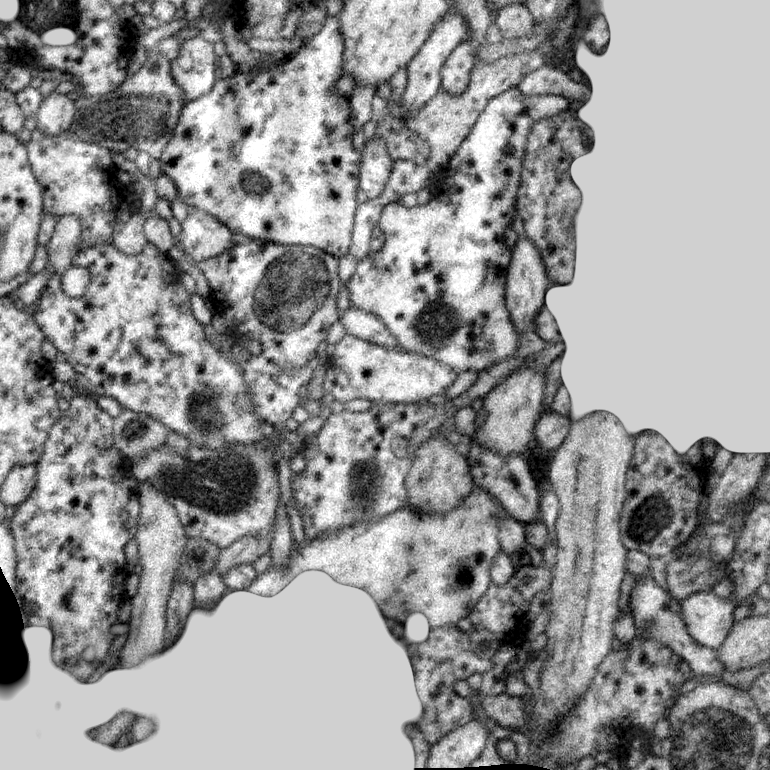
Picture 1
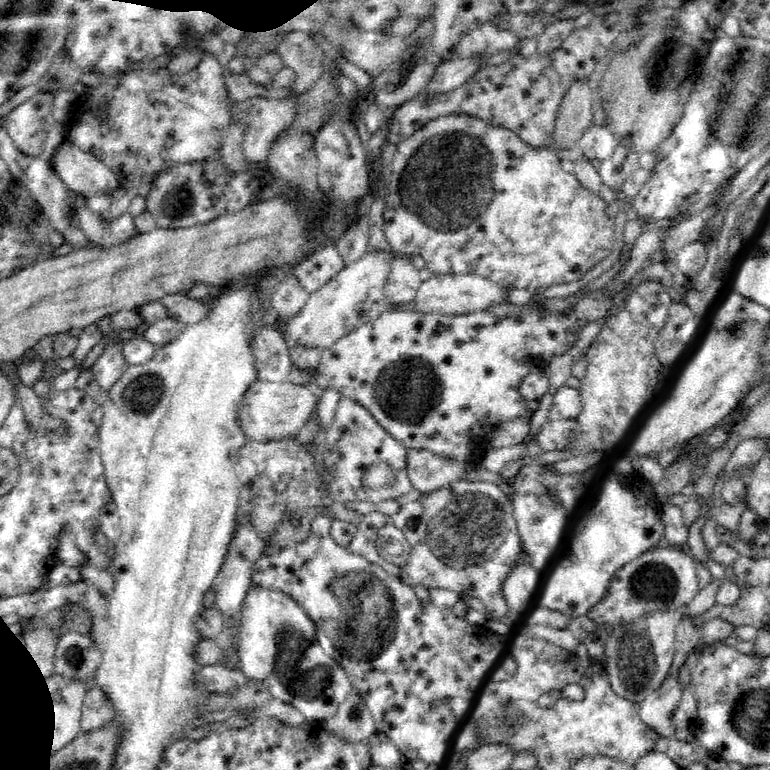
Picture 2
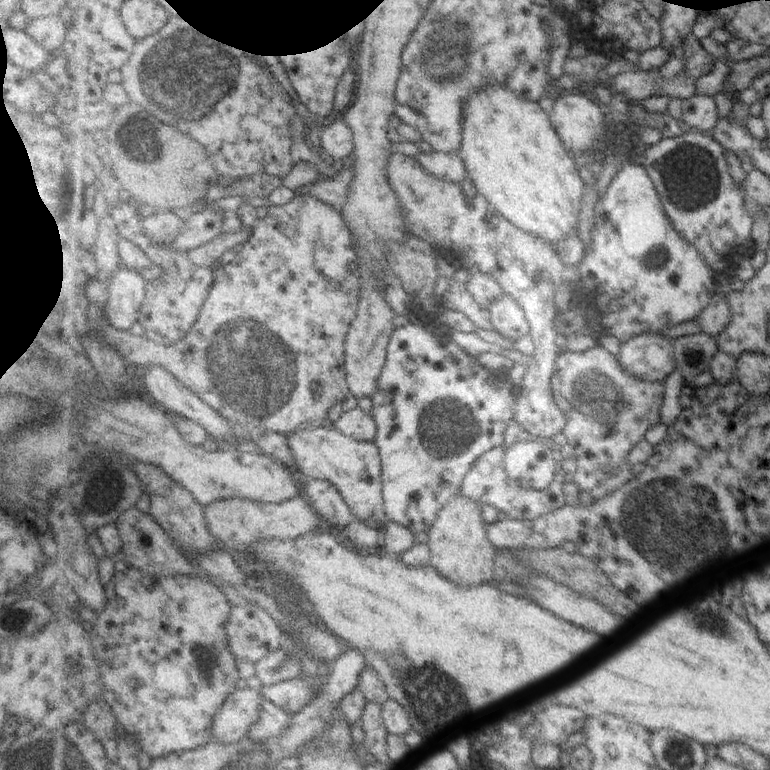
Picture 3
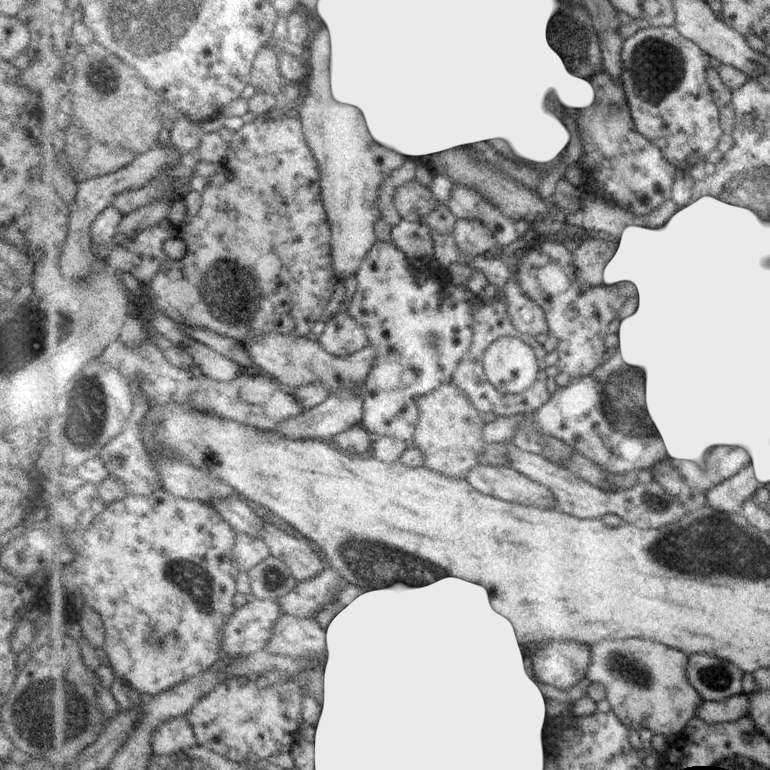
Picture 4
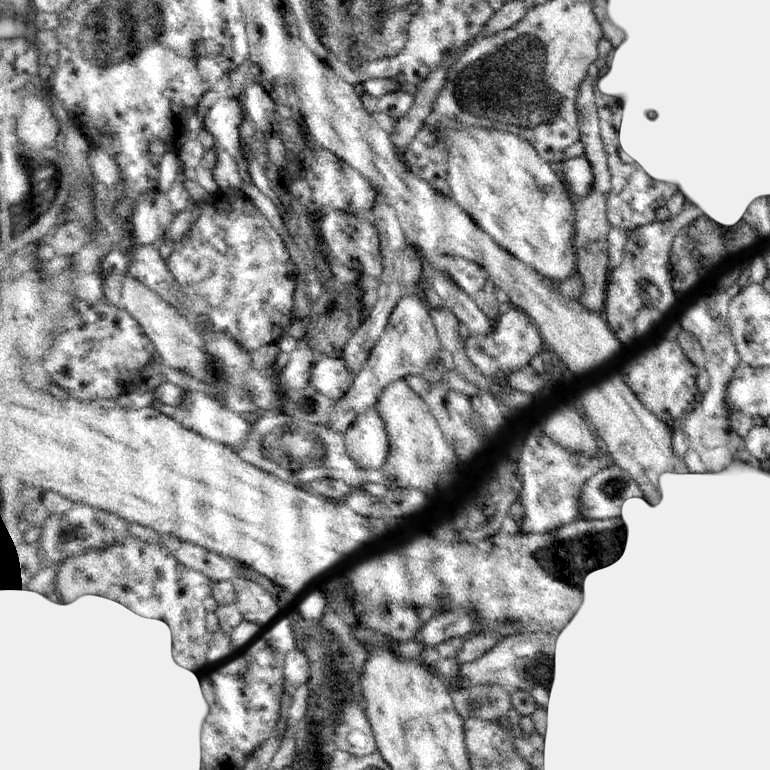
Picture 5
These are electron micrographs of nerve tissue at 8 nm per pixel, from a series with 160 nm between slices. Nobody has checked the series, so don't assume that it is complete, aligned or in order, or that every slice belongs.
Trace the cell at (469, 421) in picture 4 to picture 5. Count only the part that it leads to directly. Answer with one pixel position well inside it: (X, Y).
(421, 449)

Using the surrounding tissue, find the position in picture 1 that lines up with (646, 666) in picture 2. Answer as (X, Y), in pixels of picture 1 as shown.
(109, 104)

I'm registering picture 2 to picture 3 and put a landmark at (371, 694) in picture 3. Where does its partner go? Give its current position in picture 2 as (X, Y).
(142, 324)

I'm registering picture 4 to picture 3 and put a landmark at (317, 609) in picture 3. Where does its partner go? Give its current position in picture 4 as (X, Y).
(306, 522)

